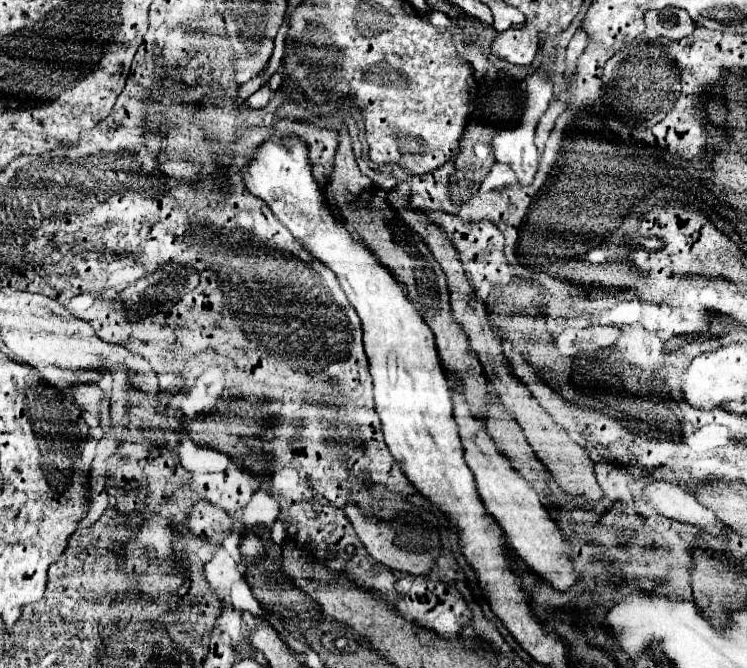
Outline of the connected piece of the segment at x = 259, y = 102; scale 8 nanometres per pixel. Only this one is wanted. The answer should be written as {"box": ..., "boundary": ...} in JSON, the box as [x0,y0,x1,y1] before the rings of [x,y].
{"box":[242,84,272,110],"boundary":[[[264,84],[256,94],[252,94],[244,104],[242,108],[252,108],[252,110],[264,110],[268,104],[270,104],[272,96],[270,96],[270,90],[268,90],[268,84]]]}

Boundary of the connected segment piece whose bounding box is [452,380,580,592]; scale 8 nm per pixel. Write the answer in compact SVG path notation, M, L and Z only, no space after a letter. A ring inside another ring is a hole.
M456 380L456 386L452 390L452 402L454 402L454 420L460 430L462 446L464 446L464 458L468 468L474 472L476 486L480 492L480 498L488 510L496 518L496 522L502 526L504 534L510 540L510 546L514 548L520 562L528 568L528 572L540 576L544 582L548 582L558 592L568 592L580 578L580 572L574 568L570 552L564 548L564 534L558 528L558 524L550 518L548 510L540 504L540 496L534 492L532 486L510 466L508 458L502 456L492 438L486 432L484 422L470 416L470 406L460 394L460 380Z

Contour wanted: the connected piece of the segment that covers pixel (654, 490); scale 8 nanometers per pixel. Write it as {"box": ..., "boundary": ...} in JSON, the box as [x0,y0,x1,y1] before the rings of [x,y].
{"box":[644,480,724,540],"boundary":[[[650,480],[644,492],[652,508],[662,512],[664,516],[696,526],[698,530],[724,540],[724,528],[720,526],[718,518],[708,508],[698,504],[698,500],[690,492],[662,480]]]}

